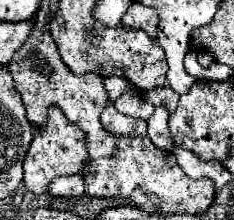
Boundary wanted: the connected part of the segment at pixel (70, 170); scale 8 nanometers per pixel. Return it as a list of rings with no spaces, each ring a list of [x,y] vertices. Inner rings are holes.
[[[50,107],[48,111],[48,125],[42,131],[36,131],[32,145],[24,159],[24,187],[32,193],[46,193],[52,179],[60,175],[76,175],[82,171],[82,165],[86,163],[86,147],[84,147],[84,133],[68,123],[68,119],[62,115],[58,107]],[[70,133],[70,139],[64,135]]]

